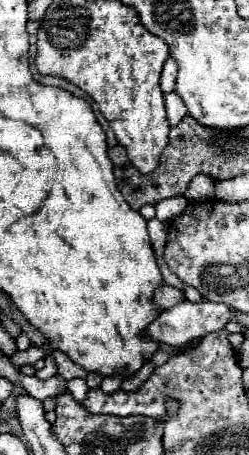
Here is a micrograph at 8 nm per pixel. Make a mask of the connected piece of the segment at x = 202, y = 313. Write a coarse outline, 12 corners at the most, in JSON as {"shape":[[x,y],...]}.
{"shape":[[178,303],[162,311],[144,335],[182,347],[224,329],[224,303]]}

